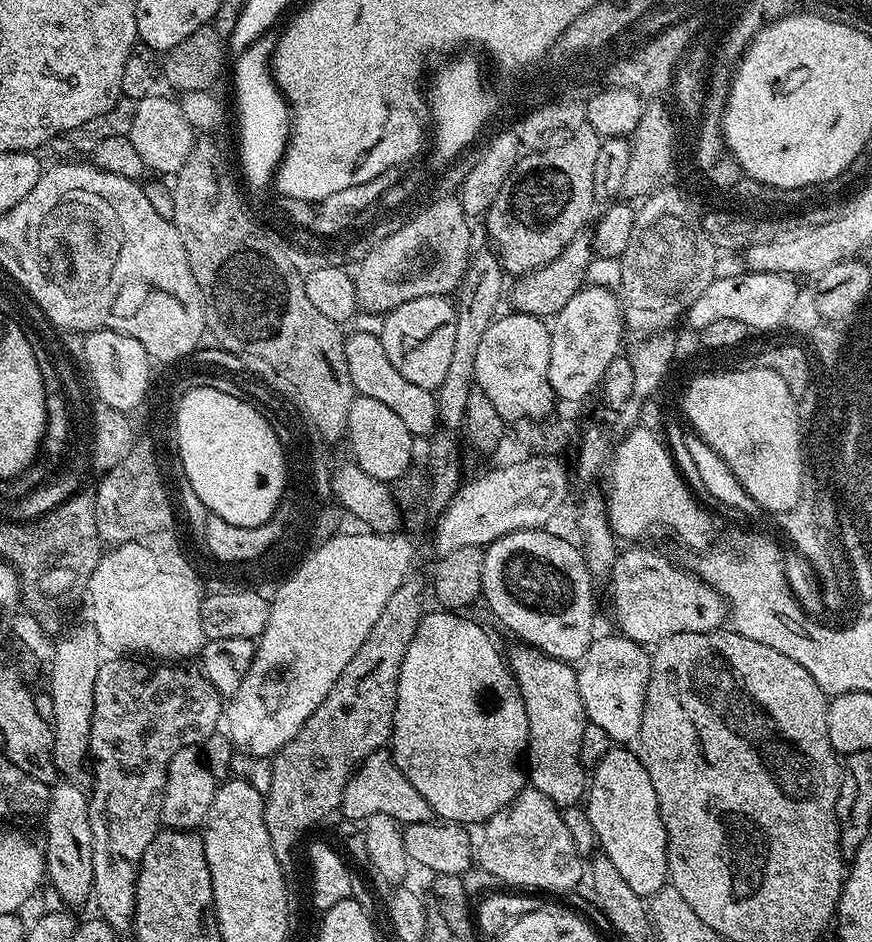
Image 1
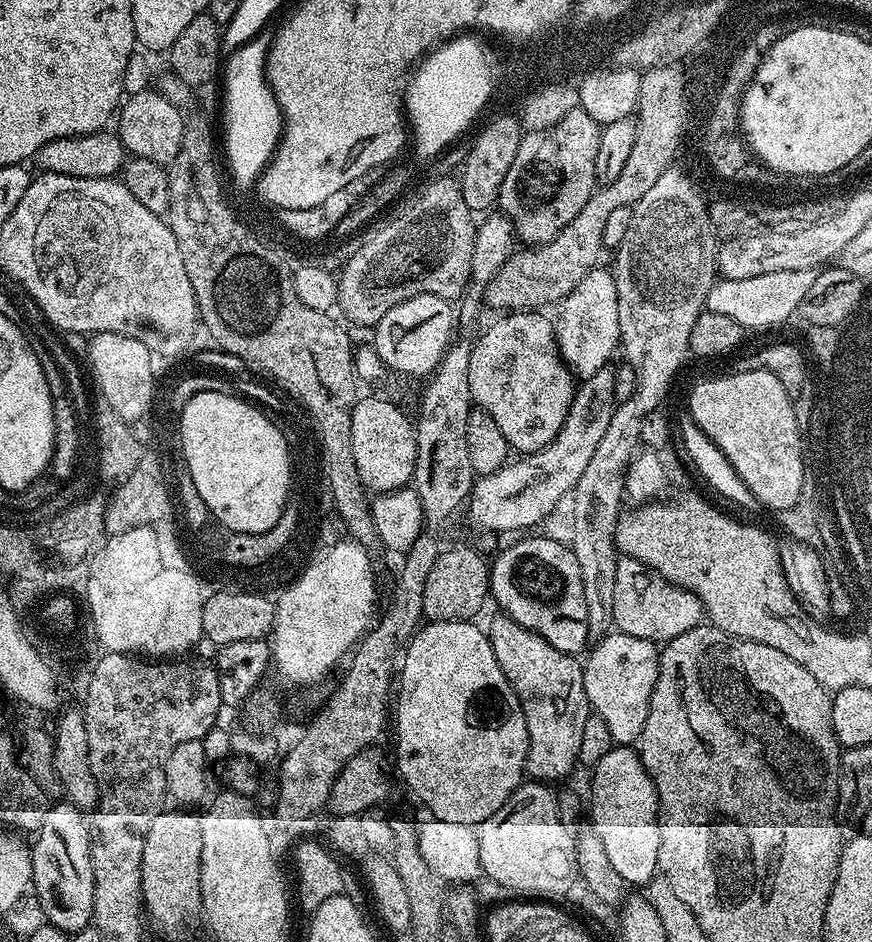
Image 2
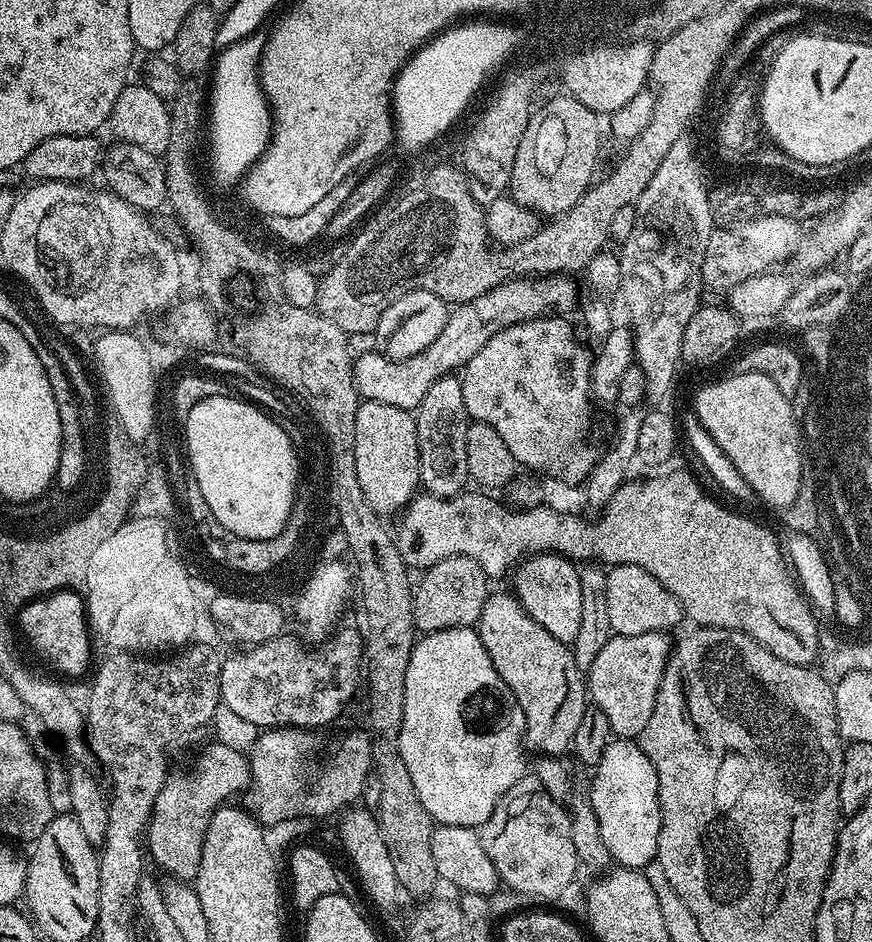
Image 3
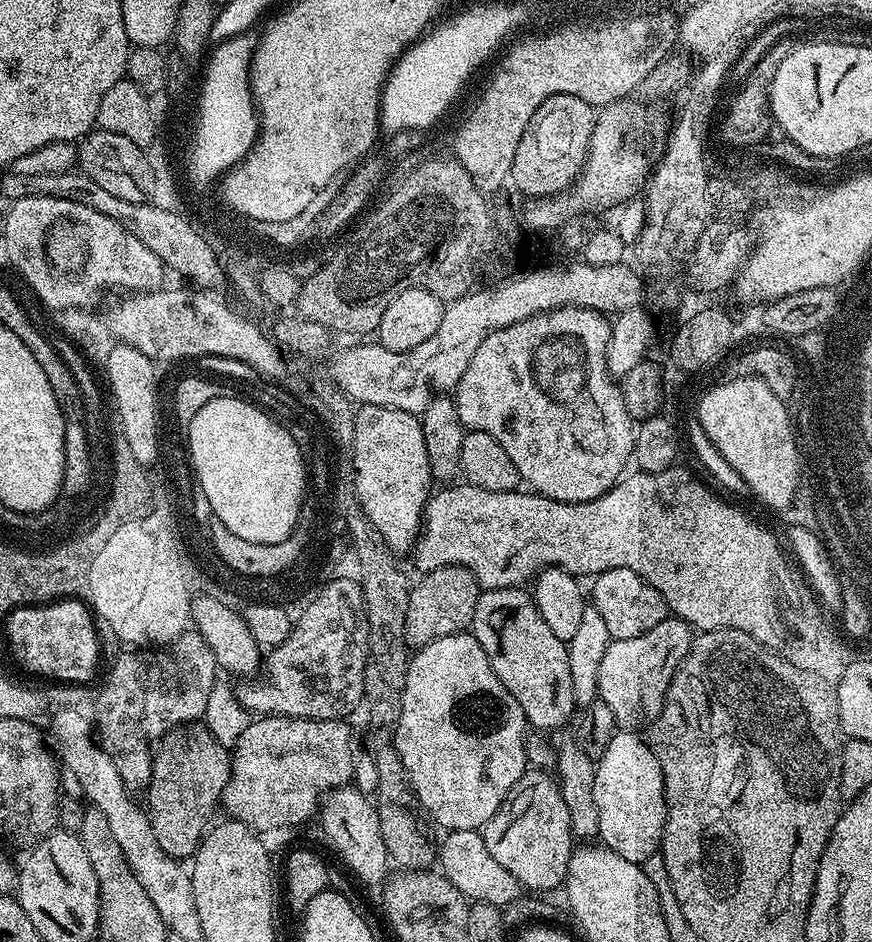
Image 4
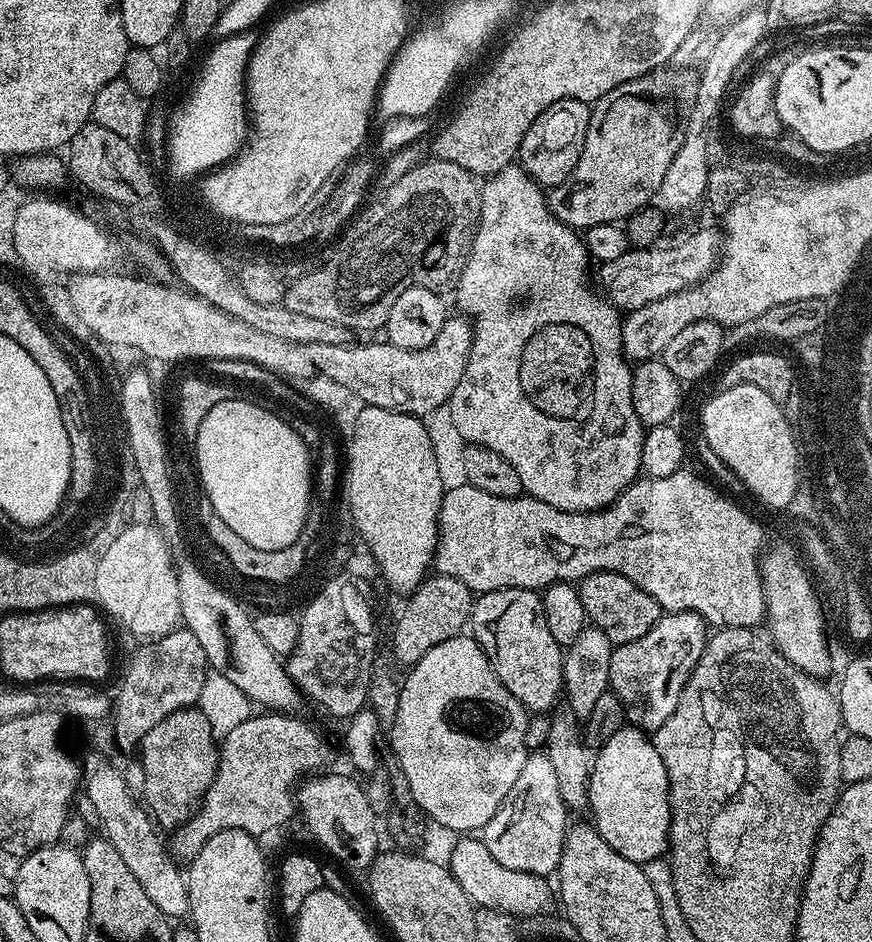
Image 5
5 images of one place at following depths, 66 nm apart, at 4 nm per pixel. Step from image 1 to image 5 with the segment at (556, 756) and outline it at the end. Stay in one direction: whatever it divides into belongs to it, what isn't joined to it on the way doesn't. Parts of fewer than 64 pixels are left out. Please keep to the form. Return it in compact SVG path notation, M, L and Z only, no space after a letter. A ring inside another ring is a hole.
M507 588L482 592L475 597L470 617L470 635L480 643L480 648L486 654L494 674L518 698L518 702L529 713L548 714L557 707L564 690L564 654L565 649L550 634L550 622L546 622L546 610L539 591L530 588Z

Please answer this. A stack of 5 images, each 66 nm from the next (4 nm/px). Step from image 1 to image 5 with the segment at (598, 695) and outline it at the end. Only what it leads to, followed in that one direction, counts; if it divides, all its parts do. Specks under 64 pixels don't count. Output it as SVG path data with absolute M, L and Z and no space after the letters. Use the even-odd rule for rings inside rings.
M669 612L642 638L613 647L608 686L624 707L624 719L633 728L654 734L678 706L678 698L698 662L710 635L709 625L696 612Z

